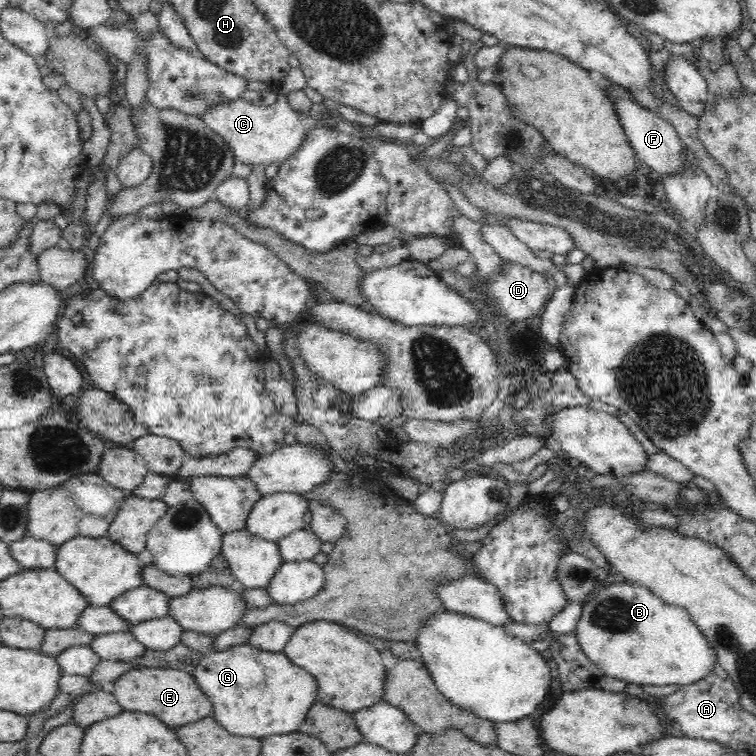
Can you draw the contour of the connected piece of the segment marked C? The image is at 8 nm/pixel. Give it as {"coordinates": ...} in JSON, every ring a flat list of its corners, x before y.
{"coordinates":[[290,68,281,86,275,88,277,100,270,106,258,106,244,101,242,98,226,100,220,104,210,104,202,114,198,114,205,126,225,138,234,149,237,160,246,165,256,165,263,162,284,160,294,148,302,142,302,136,311,128,310,121,303,120,296,111,290,109,287,94,291,91,303,90,307,86,307,79,300,68]]}

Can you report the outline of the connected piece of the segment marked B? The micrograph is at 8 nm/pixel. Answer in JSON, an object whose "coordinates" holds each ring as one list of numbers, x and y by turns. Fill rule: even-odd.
{"coordinates":[[613,583,583,604,576,634,594,664,608,676,636,684,689,687,714,675,718,653,686,609,662,604,658,596,630,583]]}

